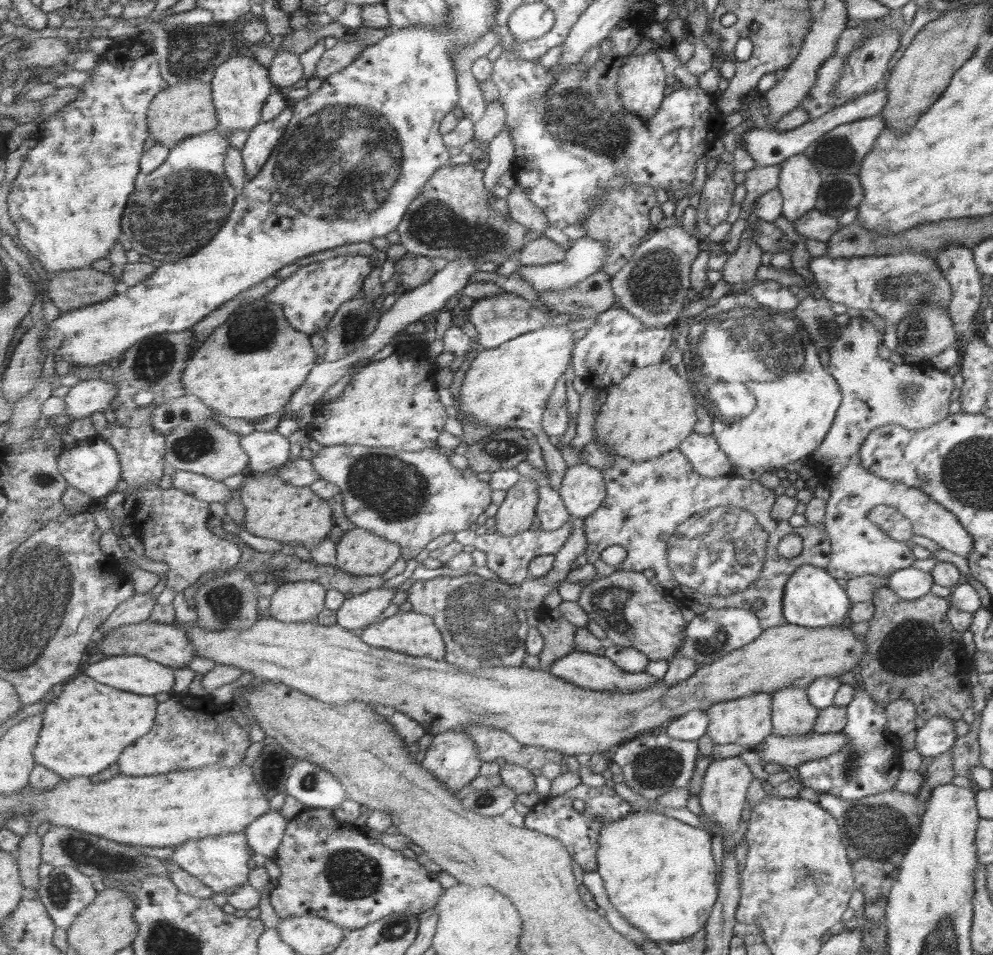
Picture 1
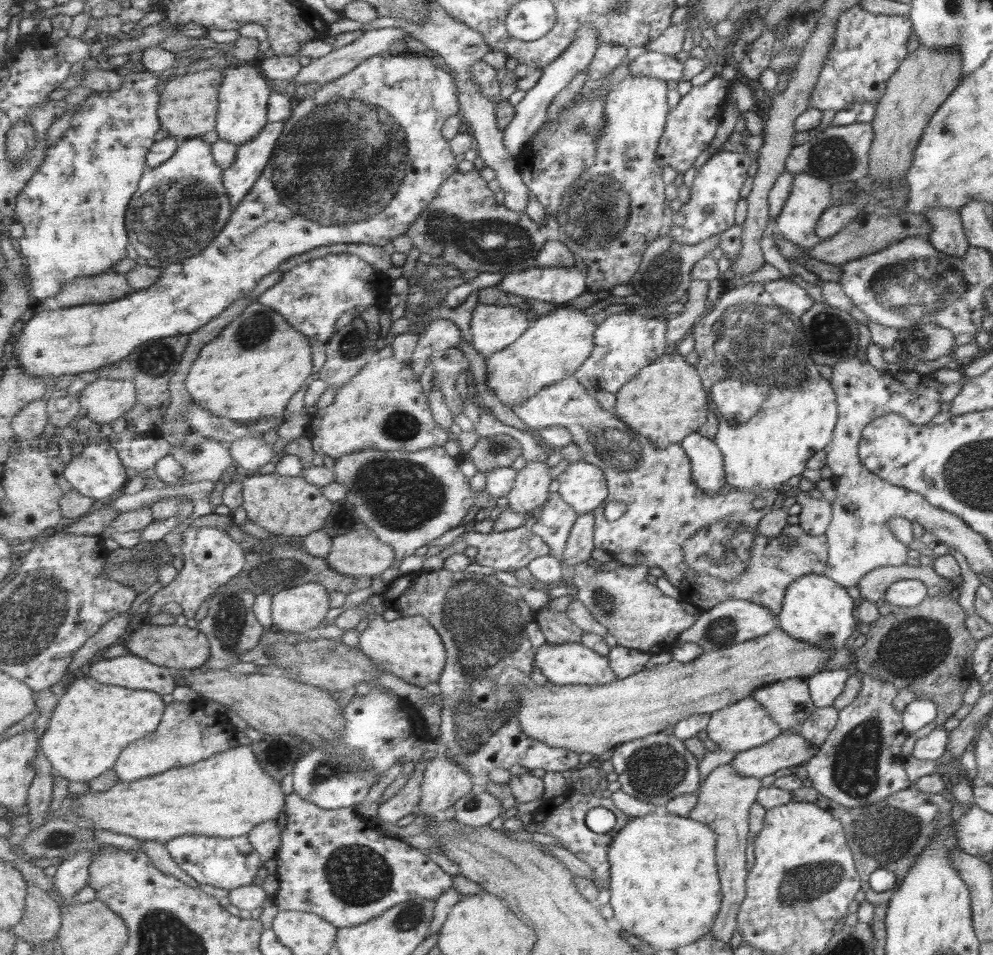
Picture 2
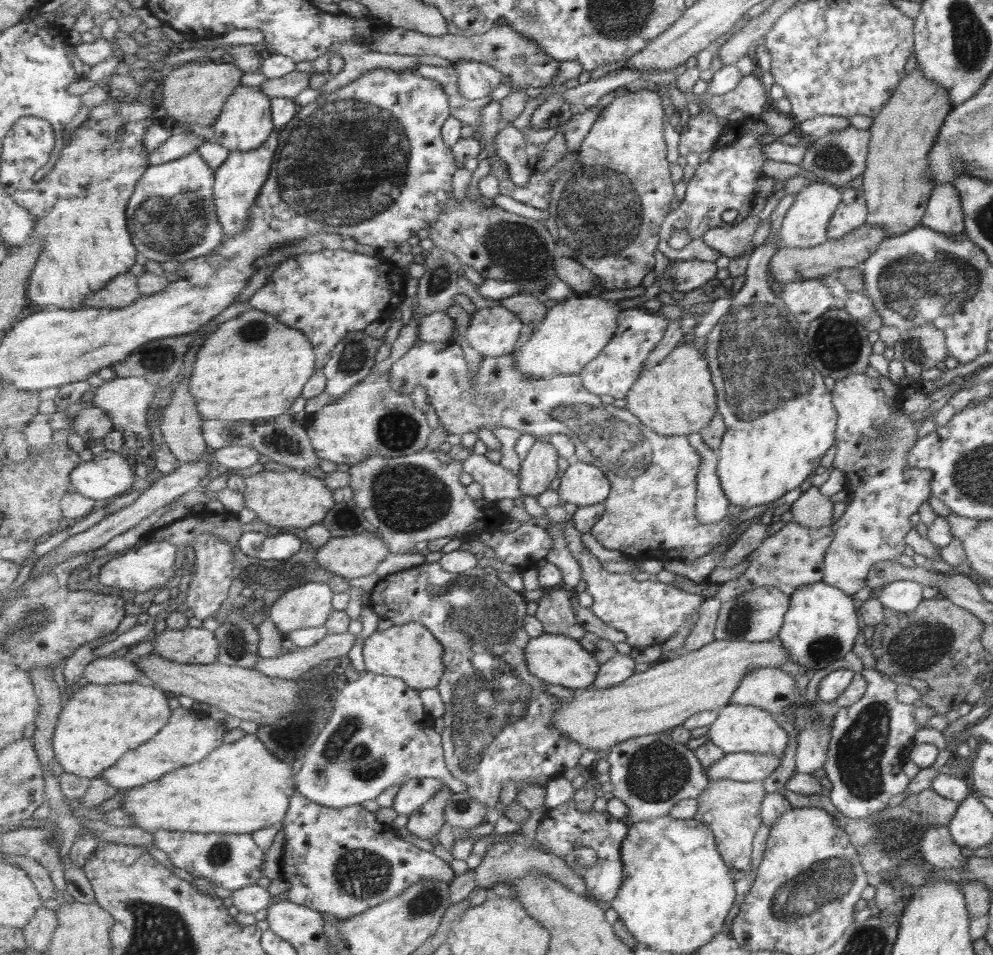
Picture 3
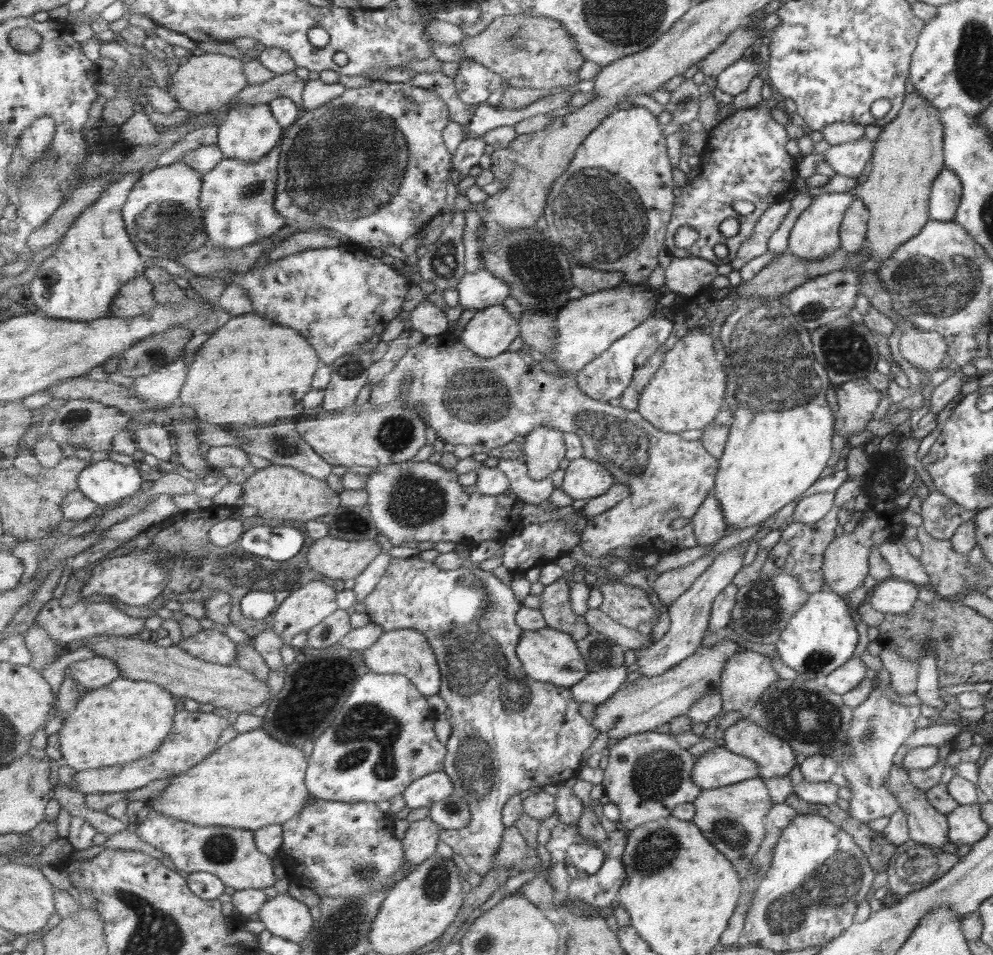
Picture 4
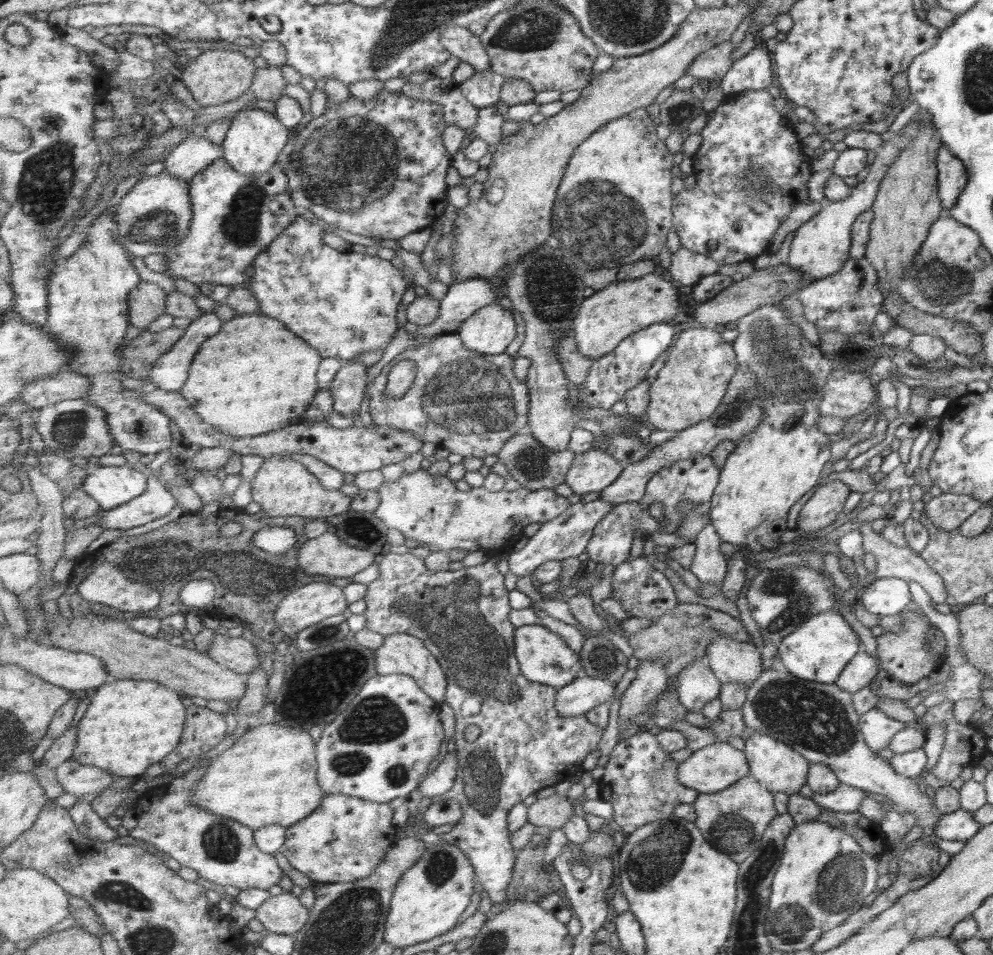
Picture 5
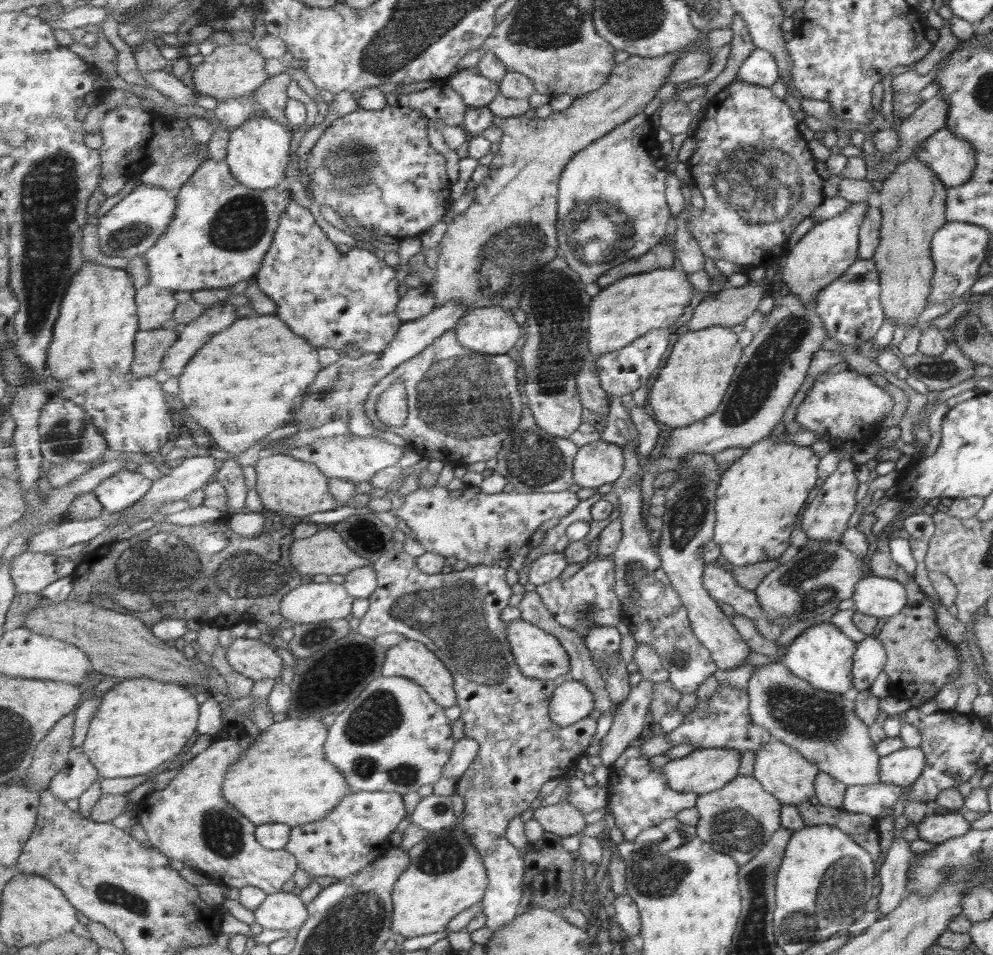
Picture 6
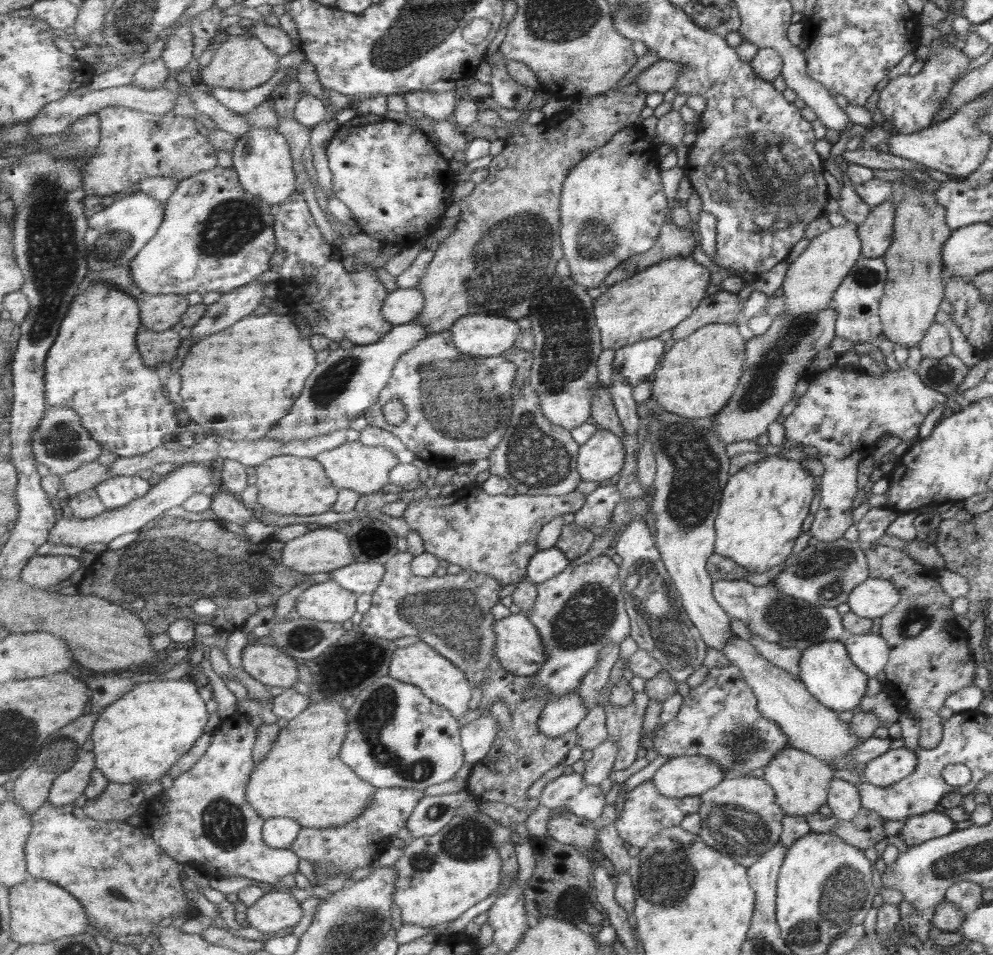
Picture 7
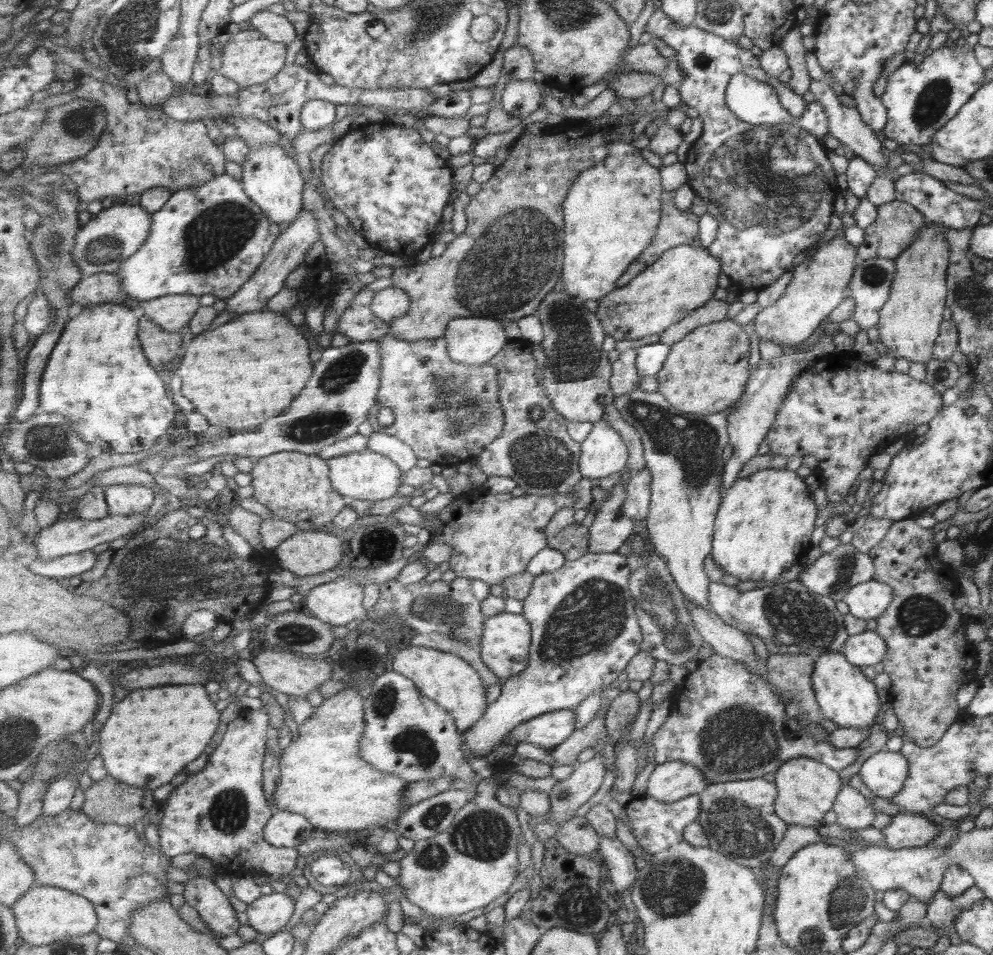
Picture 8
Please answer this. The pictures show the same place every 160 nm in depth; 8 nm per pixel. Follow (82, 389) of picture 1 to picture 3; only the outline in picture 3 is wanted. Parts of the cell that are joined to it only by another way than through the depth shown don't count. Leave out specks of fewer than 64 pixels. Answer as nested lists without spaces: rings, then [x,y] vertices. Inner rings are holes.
[[[117,376],[107,383],[103,382],[94,394],[94,404],[106,410],[108,415],[112,417],[114,430],[132,431],[137,436],[139,443],[151,442],[153,432],[148,425],[148,412],[156,395],[159,394],[159,390],[161,390],[161,386],[142,377],[120,378]]]

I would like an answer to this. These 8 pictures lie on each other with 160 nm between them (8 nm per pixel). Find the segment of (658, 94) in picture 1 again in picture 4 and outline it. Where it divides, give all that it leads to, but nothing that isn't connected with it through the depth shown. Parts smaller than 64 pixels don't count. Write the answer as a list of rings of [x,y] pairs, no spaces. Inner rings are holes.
[[[636,105],[618,110],[580,144],[569,168],[553,183],[545,211],[546,233],[565,246],[563,252],[573,256],[576,265],[623,273],[625,284],[645,285],[659,266],[657,256],[666,244],[677,193],[657,115]]]

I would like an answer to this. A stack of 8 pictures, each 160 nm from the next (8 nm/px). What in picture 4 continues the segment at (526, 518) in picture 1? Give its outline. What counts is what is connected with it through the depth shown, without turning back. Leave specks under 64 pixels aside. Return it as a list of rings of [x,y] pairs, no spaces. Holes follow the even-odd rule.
[[[541,426],[525,436],[523,449],[527,453],[528,473],[533,480],[542,482],[559,470],[568,451],[564,434],[558,428]]]

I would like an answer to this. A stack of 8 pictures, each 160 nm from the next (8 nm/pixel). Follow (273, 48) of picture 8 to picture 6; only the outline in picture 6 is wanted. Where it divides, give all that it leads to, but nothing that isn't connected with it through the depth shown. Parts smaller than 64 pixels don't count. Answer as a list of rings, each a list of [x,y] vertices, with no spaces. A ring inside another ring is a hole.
[[[234,42],[216,49],[204,56],[192,72],[191,80],[194,90],[205,96],[211,96],[218,101],[231,100],[247,96],[256,90],[270,77],[265,72],[265,57],[251,50],[247,44]]]

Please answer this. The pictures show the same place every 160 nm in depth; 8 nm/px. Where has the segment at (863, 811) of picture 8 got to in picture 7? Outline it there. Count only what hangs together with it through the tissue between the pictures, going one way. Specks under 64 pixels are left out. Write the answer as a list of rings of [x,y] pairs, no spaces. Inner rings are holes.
[[[834,777],[829,782],[826,804],[830,814],[841,820],[851,820],[862,807],[856,786]]]

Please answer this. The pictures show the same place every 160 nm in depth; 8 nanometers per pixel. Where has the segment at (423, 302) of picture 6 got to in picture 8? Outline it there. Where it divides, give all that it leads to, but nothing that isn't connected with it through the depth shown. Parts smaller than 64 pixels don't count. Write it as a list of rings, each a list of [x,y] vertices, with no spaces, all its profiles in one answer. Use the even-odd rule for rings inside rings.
[[[389,287],[374,293],[372,310],[378,318],[391,324],[409,313],[411,298],[401,288]]]

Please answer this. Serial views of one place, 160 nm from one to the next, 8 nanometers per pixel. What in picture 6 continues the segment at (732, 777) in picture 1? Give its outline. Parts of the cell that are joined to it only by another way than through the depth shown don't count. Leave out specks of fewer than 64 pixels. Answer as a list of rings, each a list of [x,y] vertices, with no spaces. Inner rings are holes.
[[[737,775],[725,787],[699,795],[696,807],[700,812],[698,836],[705,842],[719,842],[723,848],[721,853],[737,860],[737,864],[741,865],[747,864],[780,827],[780,803],[771,793],[765,792],[759,781],[750,776]]]

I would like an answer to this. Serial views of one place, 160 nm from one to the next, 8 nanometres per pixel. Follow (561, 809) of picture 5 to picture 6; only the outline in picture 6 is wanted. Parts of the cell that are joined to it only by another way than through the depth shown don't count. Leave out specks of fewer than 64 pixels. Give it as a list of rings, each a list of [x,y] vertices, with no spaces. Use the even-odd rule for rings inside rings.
[[[568,802],[553,804],[553,806],[538,807],[533,810],[533,817],[538,820],[546,832],[560,837],[582,834],[587,828],[583,813]]]

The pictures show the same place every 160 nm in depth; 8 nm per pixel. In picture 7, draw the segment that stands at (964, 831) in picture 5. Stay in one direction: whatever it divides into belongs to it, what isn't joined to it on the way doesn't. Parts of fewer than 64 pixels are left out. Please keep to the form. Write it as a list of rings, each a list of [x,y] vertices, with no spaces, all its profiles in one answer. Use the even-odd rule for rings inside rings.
[[[943,810],[927,811],[920,815],[909,816],[899,831],[902,841],[912,847],[939,836],[953,832],[954,822],[943,814]]]

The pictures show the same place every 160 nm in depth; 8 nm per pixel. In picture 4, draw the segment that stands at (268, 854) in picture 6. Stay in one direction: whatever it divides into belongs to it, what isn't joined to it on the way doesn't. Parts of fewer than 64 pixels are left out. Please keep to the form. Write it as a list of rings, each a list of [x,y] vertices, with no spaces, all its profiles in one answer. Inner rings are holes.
[[[149,810],[145,819],[137,824],[136,834],[163,852],[185,873],[211,873],[235,890],[275,886],[277,872],[273,872],[273,858],[257,848],[255,831],[229,826],[201,826]]]

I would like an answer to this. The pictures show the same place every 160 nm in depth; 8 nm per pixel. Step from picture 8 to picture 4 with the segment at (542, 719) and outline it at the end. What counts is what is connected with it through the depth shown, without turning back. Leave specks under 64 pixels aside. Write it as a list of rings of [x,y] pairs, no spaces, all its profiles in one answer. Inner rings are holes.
[[[624,665],[590,672],[579,684],[571,689],[577,702],[602,705],[612,698],[627,680],[628,668]]]

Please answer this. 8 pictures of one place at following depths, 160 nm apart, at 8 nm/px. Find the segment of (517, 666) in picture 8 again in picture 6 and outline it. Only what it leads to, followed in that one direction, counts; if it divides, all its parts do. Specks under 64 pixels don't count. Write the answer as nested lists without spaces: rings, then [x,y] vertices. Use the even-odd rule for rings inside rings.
[[[522,618],[509,622],[506,628],[508,629],[508,639],[512,653],[525,676],[539,680],[559,680],[560,682],[568,679],[570,655],[560,643],[560,640],[553,636],[553,633],[548,633],[540,626],[531,624]]]

